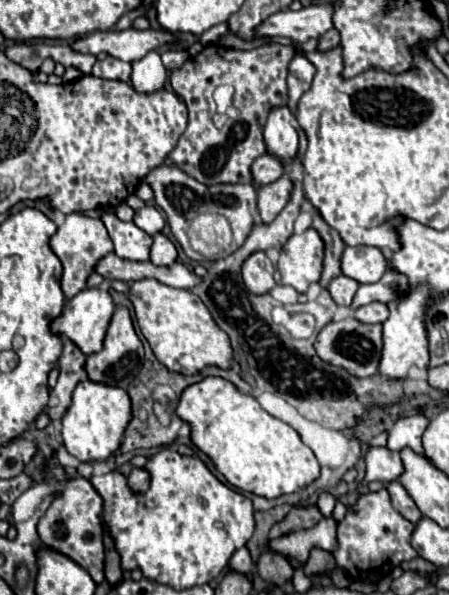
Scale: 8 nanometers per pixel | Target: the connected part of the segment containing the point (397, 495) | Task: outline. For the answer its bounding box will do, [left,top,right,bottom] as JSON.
[388,482,422,524]

